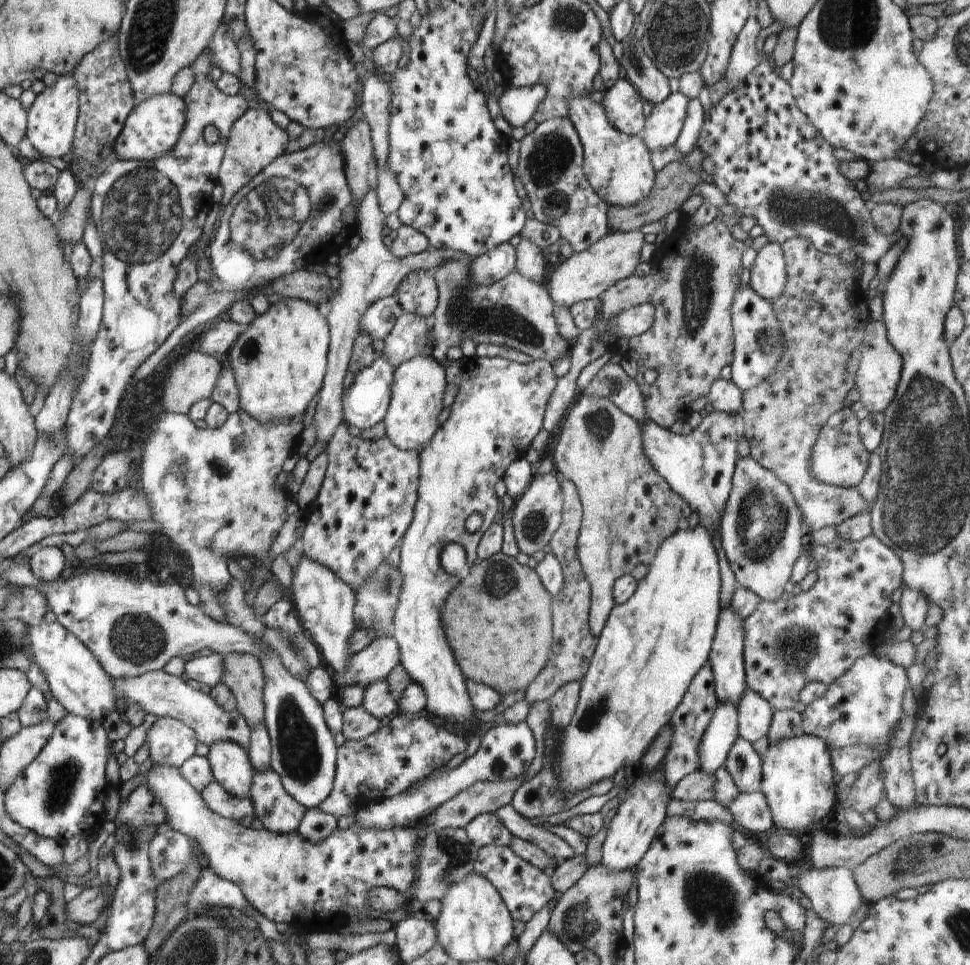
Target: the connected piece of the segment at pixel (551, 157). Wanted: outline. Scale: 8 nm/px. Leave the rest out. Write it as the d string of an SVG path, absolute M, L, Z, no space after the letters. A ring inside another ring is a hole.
M552 118L538 123L520 141L520 160L516 178L522 181L530 201L534 219L558 228L562 240L576 252L585 252L594 242L607 236L608 208L606 200L588 184L584 169L584 146L568 118Z

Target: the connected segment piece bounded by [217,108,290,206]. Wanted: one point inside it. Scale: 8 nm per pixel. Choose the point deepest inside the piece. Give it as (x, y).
(255, 140)

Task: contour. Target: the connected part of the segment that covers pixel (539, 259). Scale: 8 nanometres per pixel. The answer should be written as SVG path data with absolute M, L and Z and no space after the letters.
M527 237L516 247L516 270L534 282L545 284L544 274L548 259L543 255L543 249Z

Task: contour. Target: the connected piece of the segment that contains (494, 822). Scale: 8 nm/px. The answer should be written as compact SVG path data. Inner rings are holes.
M484 813L476 816L465 828L466 835L478 849L484 846L509 846L512 842L512 832L506 829L504 822L494 813Z

